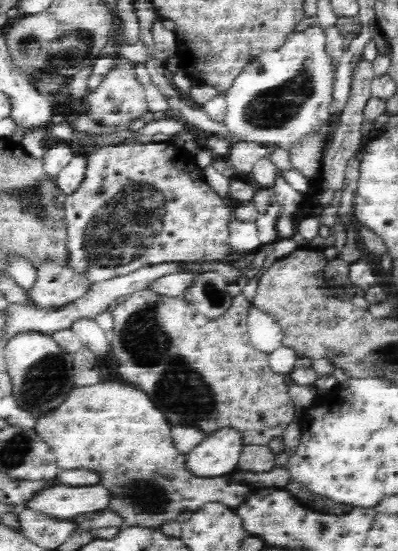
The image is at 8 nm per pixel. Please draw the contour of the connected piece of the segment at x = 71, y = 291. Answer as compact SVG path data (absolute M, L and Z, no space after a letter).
M43 262L33 285L24 292L30 305L39 309L59 309L81 297L91 283L65 264Z

